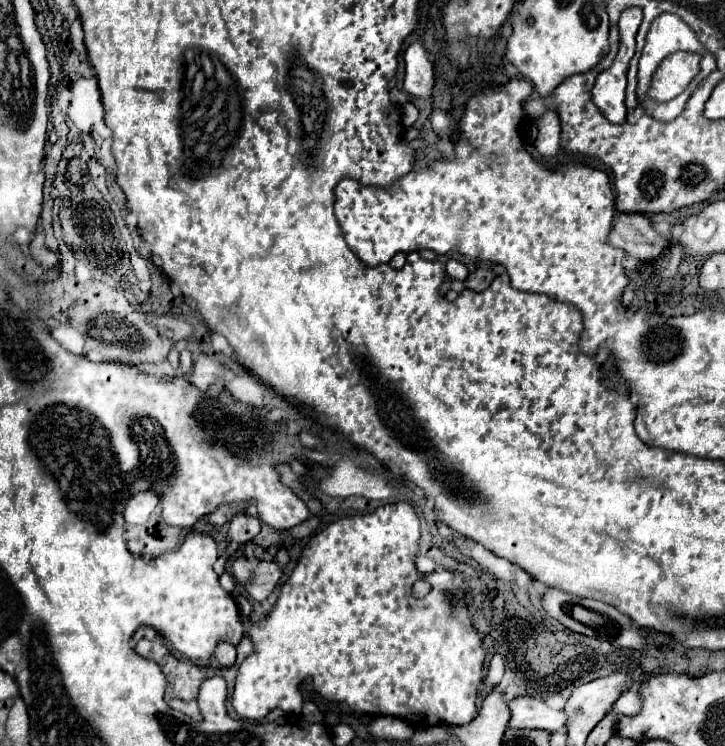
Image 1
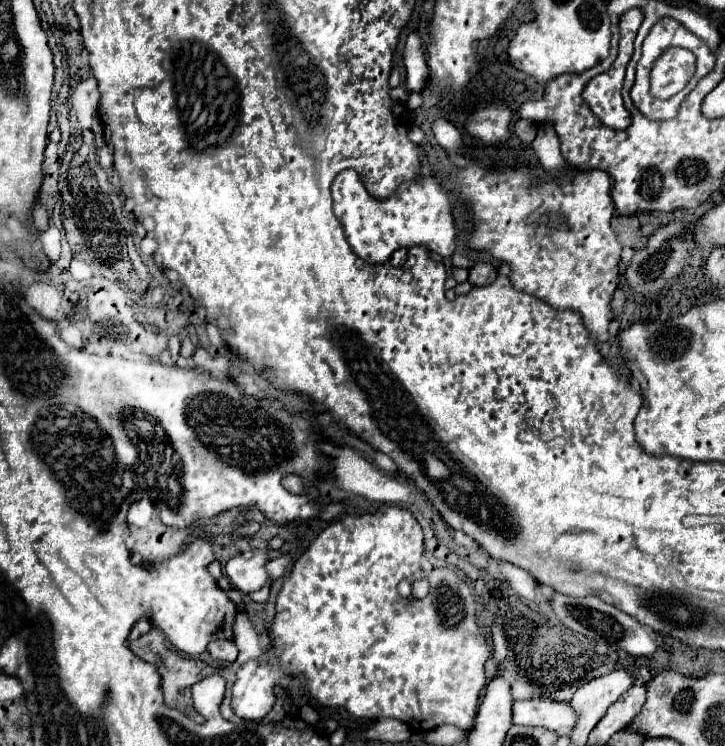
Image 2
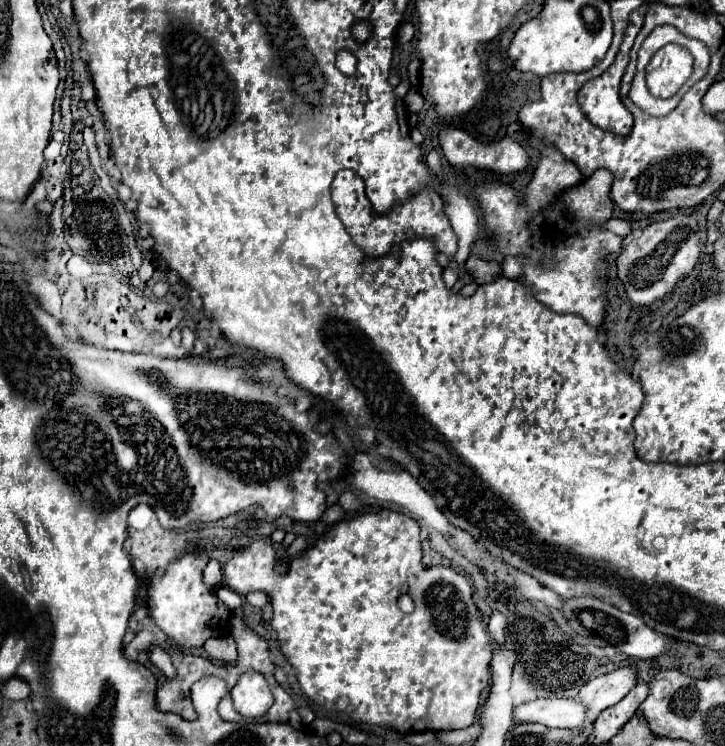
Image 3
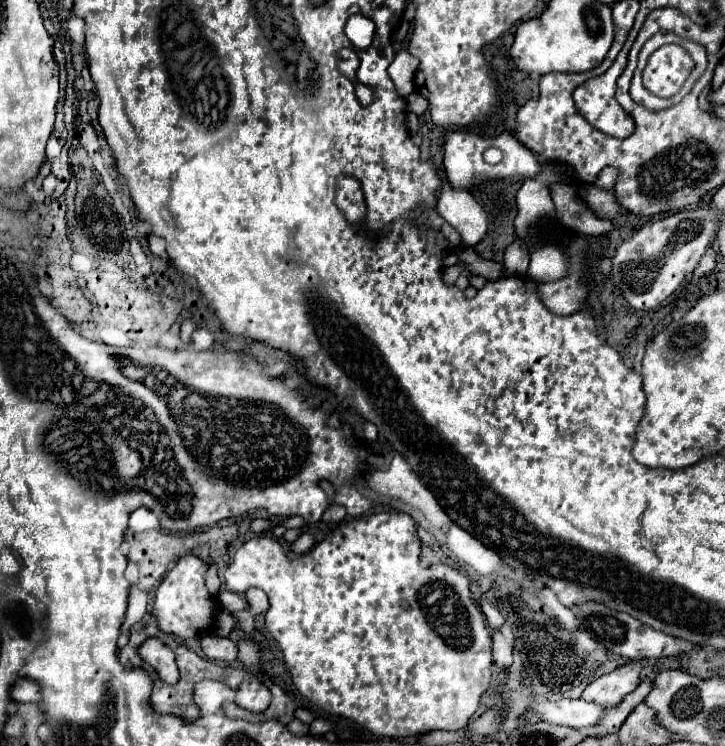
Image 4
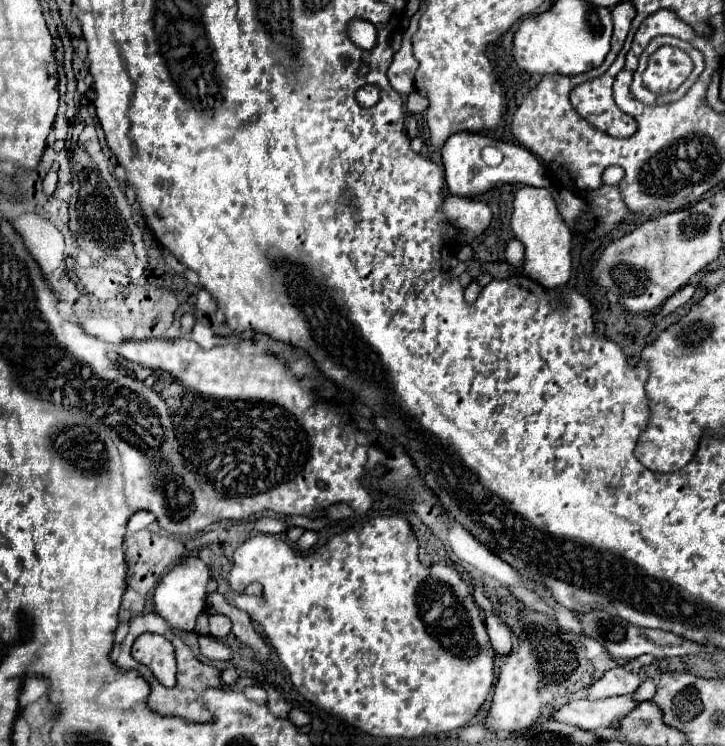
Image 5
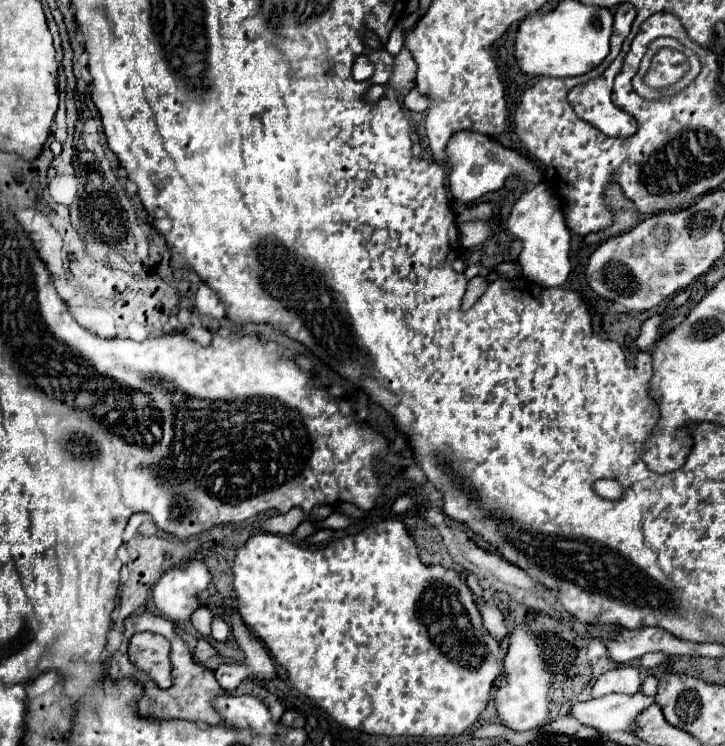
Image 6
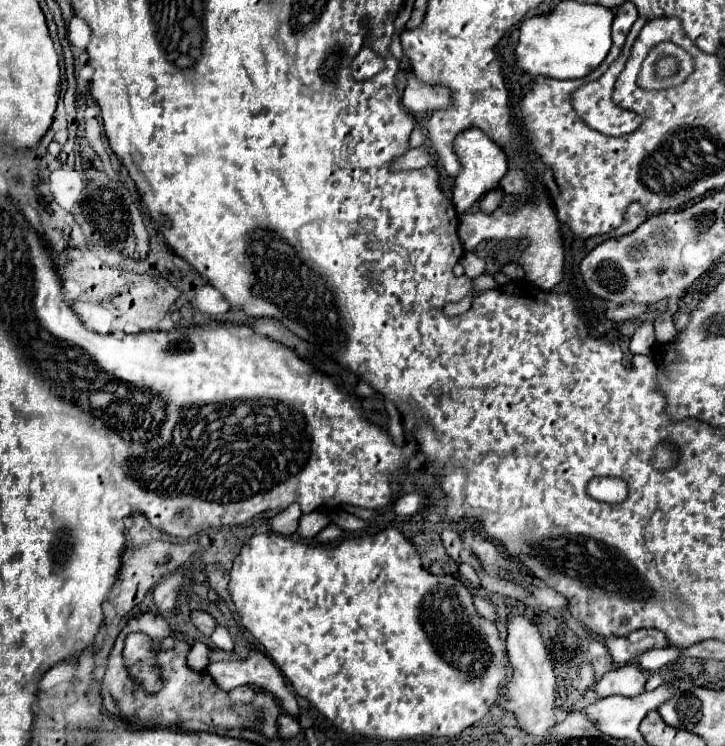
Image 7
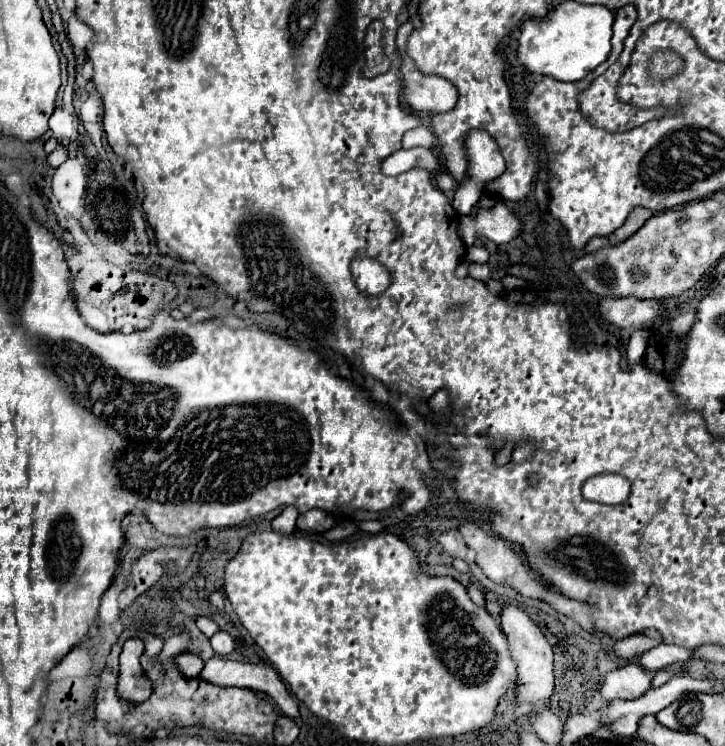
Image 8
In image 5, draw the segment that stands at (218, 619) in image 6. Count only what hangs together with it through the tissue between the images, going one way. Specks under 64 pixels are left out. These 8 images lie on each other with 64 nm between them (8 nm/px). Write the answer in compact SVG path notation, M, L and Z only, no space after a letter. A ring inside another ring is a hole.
M212 614L210 616L210 636L222 640L228 636L232 624L230 624L230 618L224 616L224 614Z

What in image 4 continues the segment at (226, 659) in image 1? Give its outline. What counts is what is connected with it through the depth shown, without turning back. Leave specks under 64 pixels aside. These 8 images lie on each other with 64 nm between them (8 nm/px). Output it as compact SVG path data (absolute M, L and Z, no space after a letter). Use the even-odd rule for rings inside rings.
M216 634L202 636L202 650L210 660L224 660L224 662L234 662L238 652L236 644L230 638L222 638Z

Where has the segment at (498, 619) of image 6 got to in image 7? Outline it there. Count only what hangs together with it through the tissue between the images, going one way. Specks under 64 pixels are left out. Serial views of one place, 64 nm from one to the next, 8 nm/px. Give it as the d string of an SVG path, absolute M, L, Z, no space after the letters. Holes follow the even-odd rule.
M474 596L474 606L478 610L478 614L490 622L496 622L496 608L484 598L484 596Z

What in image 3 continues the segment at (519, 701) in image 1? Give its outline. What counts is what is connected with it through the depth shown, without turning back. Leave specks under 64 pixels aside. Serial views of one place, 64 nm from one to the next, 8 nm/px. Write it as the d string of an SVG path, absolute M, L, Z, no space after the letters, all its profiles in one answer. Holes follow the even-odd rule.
M540 698L514 708L514 722L538 722L548 728L580 728L584 724L584 706L576 700Z

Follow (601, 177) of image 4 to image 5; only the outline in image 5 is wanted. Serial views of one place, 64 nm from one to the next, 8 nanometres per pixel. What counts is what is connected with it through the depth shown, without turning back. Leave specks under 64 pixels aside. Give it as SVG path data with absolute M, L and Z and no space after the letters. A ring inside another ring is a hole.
M608 166L602 174L602 182L604 184L618 184L622 180L622 168L620 166Z

